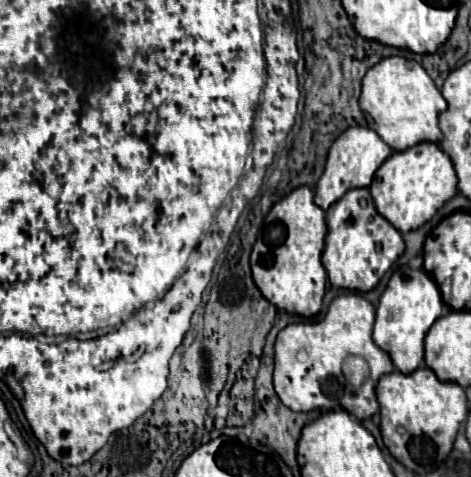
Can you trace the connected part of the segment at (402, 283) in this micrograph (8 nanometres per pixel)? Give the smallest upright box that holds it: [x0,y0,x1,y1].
[372,266,444,374]

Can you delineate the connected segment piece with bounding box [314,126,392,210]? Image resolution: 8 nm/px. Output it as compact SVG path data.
M348 128L346 132L342 132L334 144L328 150L328 160L326 160L326 168L324 174L320 176L318 184L316 184L316 196L314 202L322 208L328 210L330 204L334 204L336 200L340 200L348 190L352 188L366 188L370 186L374 172L380 168L380 164L392 154L392 148L388 144L382 142L382 138L370 130L370 128Z

